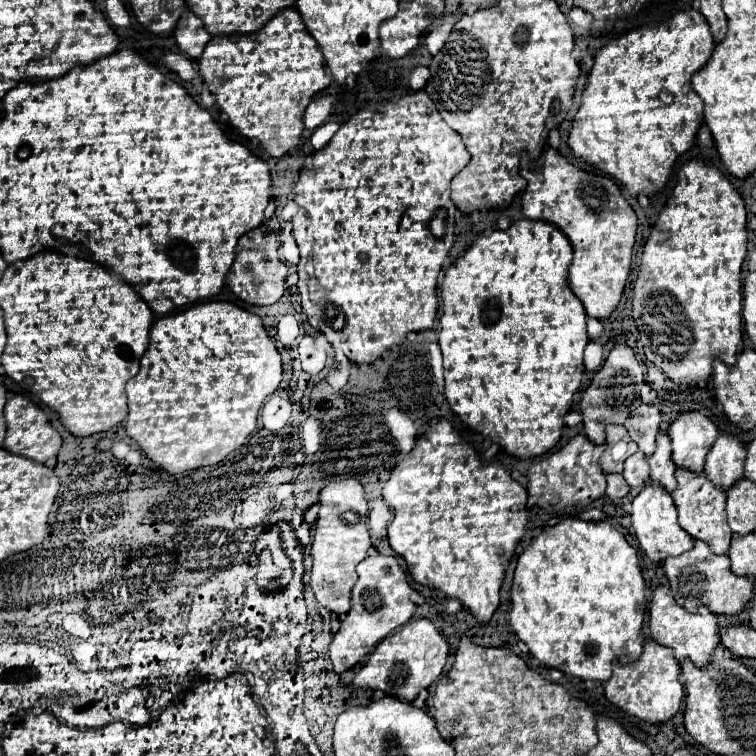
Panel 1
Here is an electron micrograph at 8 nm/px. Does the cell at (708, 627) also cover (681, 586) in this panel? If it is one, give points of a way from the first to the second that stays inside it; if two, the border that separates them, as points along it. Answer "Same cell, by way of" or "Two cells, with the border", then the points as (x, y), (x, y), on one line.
Two cells, with the border (665, 582), (671, 589), (672, 597), (686, 611), (696, 612), (699, 606), (706, 606), (715, 614)

